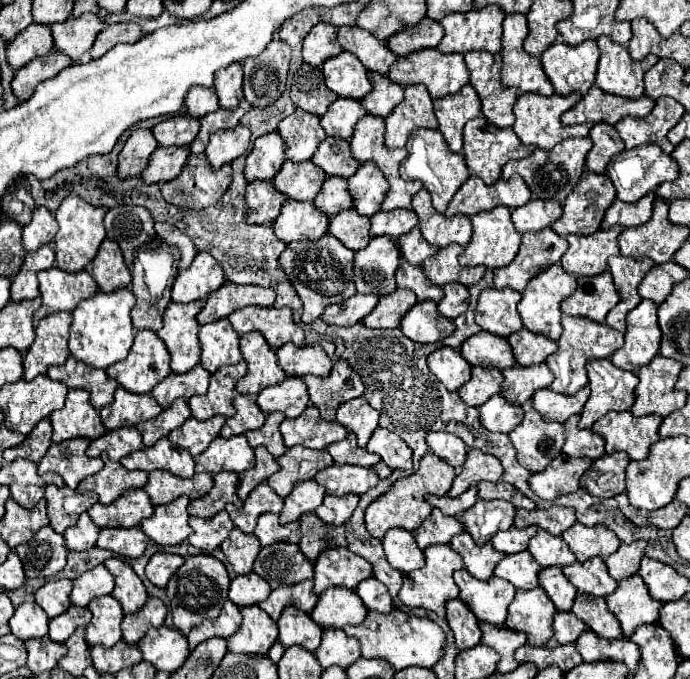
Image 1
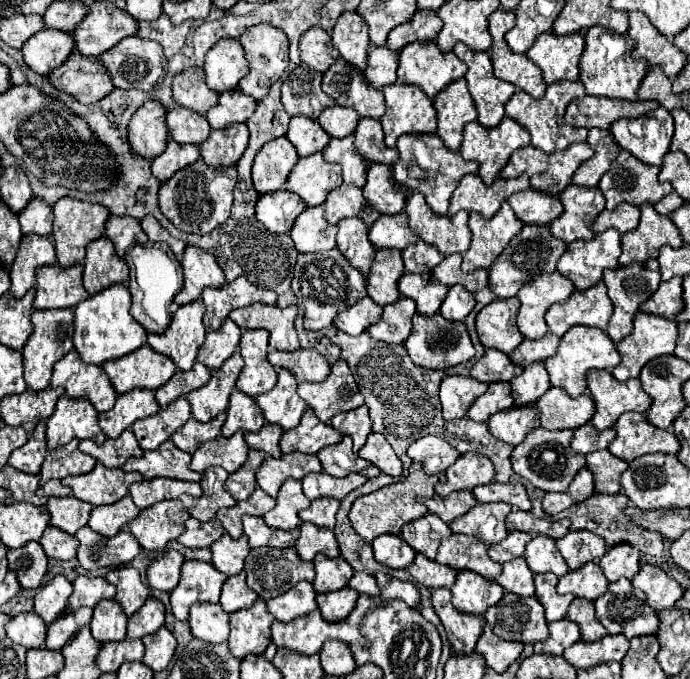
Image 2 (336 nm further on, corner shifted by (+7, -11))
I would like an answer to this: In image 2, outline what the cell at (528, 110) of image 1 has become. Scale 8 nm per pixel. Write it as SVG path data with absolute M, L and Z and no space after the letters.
M561 80L561 82L549 84L543 98L533 98L527 92L521 92L521 90L515 92L511 96L511 100L505 104L505 112L507 112L507 116L511 116L513 120L517 120L519 124L523 124L529 130L531 144L535 148L551 154L551 152L557 152L557 150L567 148L573 142L583 142L587 138L587 130L585 128L573 128L573 126L569 126L563 120L567 104L573 98L579 98L579 96L585 96L585 88L583 88L583 84L579 80L575 80L575 82Z

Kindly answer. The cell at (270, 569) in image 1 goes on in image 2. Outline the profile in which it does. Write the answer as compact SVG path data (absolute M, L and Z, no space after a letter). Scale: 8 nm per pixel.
M271 546L255 548L245 558L245 572L247 572L247 586L251 590L255 590L259 594L259 598L263 598L263 600L281 596L283 592L291 590L301 580L311 582L315 578L313 562L301 560L295 548L271 548Z

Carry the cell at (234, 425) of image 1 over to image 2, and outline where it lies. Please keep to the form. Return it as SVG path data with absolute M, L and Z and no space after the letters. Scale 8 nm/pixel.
M235 390L229 398L229 406L227 406L227 420L223 424L223 436L231 436L237 430L243 432L259 432L265 424L265 418L259 410L259 406L255 404L255 398Z

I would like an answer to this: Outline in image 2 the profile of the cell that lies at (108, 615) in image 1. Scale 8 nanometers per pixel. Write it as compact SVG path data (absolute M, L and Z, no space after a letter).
M101 600L93 610L91 632L93 638L101 644L105 642L119 642L125 638L127 616L117 600Z

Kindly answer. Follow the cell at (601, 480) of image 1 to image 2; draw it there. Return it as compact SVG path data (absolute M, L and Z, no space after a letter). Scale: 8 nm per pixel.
M597 450L585 456L587 468L593 472L595 490L599 494L617 494L621 490L619 476L627 470L627 462L613 456L609 450Z

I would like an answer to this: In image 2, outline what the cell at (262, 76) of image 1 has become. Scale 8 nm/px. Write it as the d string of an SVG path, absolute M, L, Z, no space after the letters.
M257 24L257 26L251 26L247 32L241 34L239 38L243 50L245 50L245 58L249 58L249 72L247 76L243 76L239 80L239 88L243 92L247 92L251 98L255 100L261 100L263 96L267 96L271 84L283 74L283 70L287 68L287 48L289 48L289 42L287 42L287 36L271 26L271 24Z

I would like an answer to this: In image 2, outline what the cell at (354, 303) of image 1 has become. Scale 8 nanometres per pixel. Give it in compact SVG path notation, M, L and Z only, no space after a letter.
M367 296L367 298L361 298L357 304L353 304L349 310L335 316L335 326L347 332L349 336L357 336L365 332L371 324L377 324L381 312L383 308Z

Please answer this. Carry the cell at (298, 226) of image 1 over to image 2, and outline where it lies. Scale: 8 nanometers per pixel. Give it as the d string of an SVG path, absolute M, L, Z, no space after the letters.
M323 206L307 208L291 228L291 238L299 252L323 252L335 248L337 226L327 224Z

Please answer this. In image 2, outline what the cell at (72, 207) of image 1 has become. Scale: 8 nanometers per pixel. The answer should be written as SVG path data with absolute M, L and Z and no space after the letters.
M61 198L53 206L53 242L57 250L57 262L61 268L67 268L71 264L79 264L85 258L85 246L97 238L103 236L105 232L105 222L109 218L109 210L101 204L93 202L83 202L75 198Z

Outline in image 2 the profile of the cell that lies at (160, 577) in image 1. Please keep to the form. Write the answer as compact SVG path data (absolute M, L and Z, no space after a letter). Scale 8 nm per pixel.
M167 550L161 558L153 560L151 566L147 568L147 580L149 580L151 588L171 592L179 584L179 574L181 574L183 562L185 562L185 556L177 550Z

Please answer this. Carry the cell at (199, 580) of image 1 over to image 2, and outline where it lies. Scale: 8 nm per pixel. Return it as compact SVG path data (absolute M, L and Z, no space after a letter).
M185 560L181 566L179 586L171 592L171 608L175 618L187 620L189 608L195 602L219 602L225 580L227 576L215 570L209 562Z

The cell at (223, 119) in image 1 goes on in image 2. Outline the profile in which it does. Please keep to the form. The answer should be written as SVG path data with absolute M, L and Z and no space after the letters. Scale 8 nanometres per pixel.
M227 90L221 94L219 104L207 112L207 120L211 128L227 128L237 122L245 122L255 112L257 102L251 100L251 96L235 90Z

